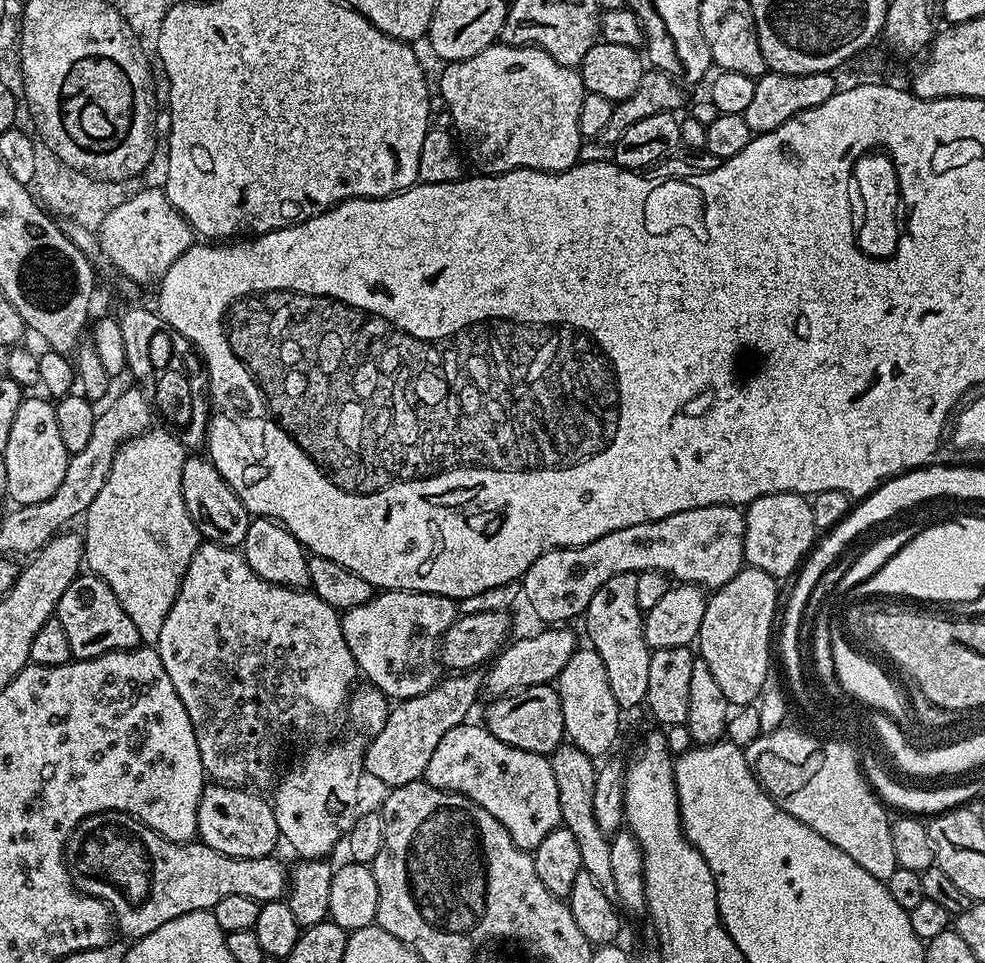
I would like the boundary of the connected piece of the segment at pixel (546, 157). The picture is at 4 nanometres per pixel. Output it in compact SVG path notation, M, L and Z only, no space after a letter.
M497 42L490 45L486 50L474 54L469 60L453 60L445 63L444 72L441 74L438 83L438 91L445 99L447 110L453 116L455 131L460 136L461 134L464 135L464 140L468 143L467 155L472 155L472 160L480 167L477 169L481 173L499 174L501 172L512 172L515 168L536 168L540 172L564 172L580 160L582 137L578 126L578 114L582 110L582 98L586 91L584 83L577 69L562 66L554 58L550 58L550 54L546 54L540 48L531 46L519 48L513 44Z

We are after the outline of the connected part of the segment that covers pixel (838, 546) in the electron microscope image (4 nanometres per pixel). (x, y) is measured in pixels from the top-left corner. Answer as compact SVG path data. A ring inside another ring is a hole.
M925 465L919 472L912 474L909 478L903 478L888 484L886 488L882 488L874 498L863 497L848 516L838 523L832 529L829 529L817 542L813 545L812 551L805 557L801 568L806 571L806 574L797 573L796 580L804 580L806 584L806 596L813 599L818 582L823 578L824 574L835 564L840 554L845 550L846 546L862 532L869 530L870 526L883 525L890 512L896 512L898 508L904 506L908 511L915 509L916 506L934 498L938 500L948 500L948 488L952 488L952 484L948 484L948 480L952 480L952 476L956 476L955 465Z

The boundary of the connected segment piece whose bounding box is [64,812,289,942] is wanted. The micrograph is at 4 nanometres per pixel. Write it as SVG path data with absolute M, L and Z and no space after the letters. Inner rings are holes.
M99 812L86 817L70 834L64 848L64 859L69 872L78 881L80 891L107 904L119 935L132 942L141 940L150 934L150 930L158 930L158 926L170 922L170 918L211 910L230 894L243 894L246 898L267 902L281 899L288 891L289 869L286 864L284 868L283 862L276 860L275 855L234 858L199 842L176 844L127 812Z

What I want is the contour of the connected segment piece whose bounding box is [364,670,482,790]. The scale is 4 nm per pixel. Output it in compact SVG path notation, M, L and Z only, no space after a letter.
M464 670L459 674L445 675L430 690L426 690L426 694L393 703L386 718L386 726L382 726L382 730L369 739L364 748L365 773L381 780L388 790L421 779L430 757L438 747L438 741L449 730L454 730L454 726L469 719L468 711L475 706L480 692L482 696L481 673Z

